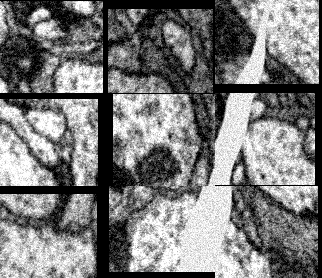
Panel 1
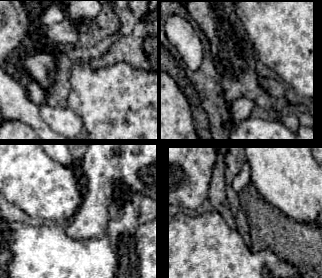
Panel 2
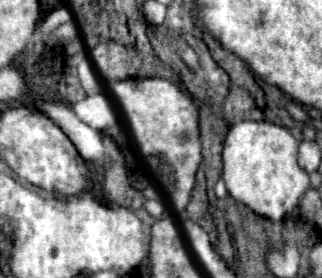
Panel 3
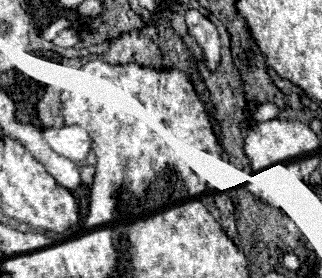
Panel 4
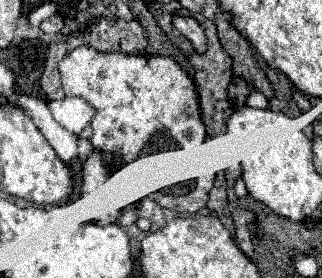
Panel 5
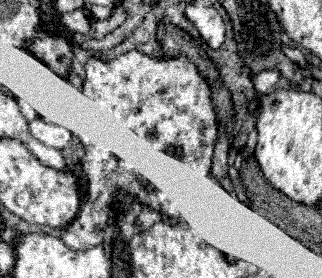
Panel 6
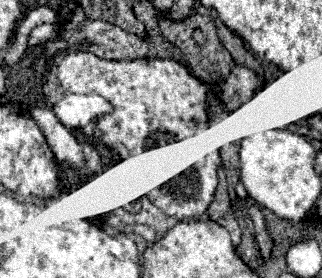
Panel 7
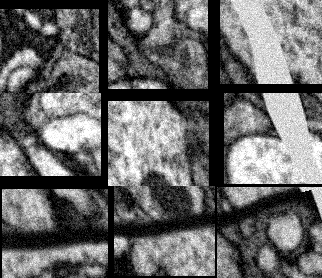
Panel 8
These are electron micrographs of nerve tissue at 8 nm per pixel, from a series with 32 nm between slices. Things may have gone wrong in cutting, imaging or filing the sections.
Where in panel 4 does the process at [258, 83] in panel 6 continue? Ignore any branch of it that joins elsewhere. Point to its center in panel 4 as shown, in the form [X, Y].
[268, 111]

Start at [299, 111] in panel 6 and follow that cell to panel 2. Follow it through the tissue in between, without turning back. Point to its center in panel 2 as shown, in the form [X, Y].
[283, 169]

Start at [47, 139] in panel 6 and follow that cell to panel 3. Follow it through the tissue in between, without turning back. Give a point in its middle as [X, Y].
[102, 112]

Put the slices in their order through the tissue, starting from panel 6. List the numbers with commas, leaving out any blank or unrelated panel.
6, 2, 1, 4, 5, 3, 7, 8

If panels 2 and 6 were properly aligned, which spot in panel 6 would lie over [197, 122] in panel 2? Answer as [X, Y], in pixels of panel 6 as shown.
[218, 103]

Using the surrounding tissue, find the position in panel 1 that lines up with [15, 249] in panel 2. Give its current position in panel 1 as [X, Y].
[1, 249]

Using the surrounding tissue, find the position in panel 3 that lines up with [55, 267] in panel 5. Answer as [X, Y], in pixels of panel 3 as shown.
[65, 250]

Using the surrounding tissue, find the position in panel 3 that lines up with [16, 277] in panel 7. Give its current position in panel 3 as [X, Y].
[28, 266]

